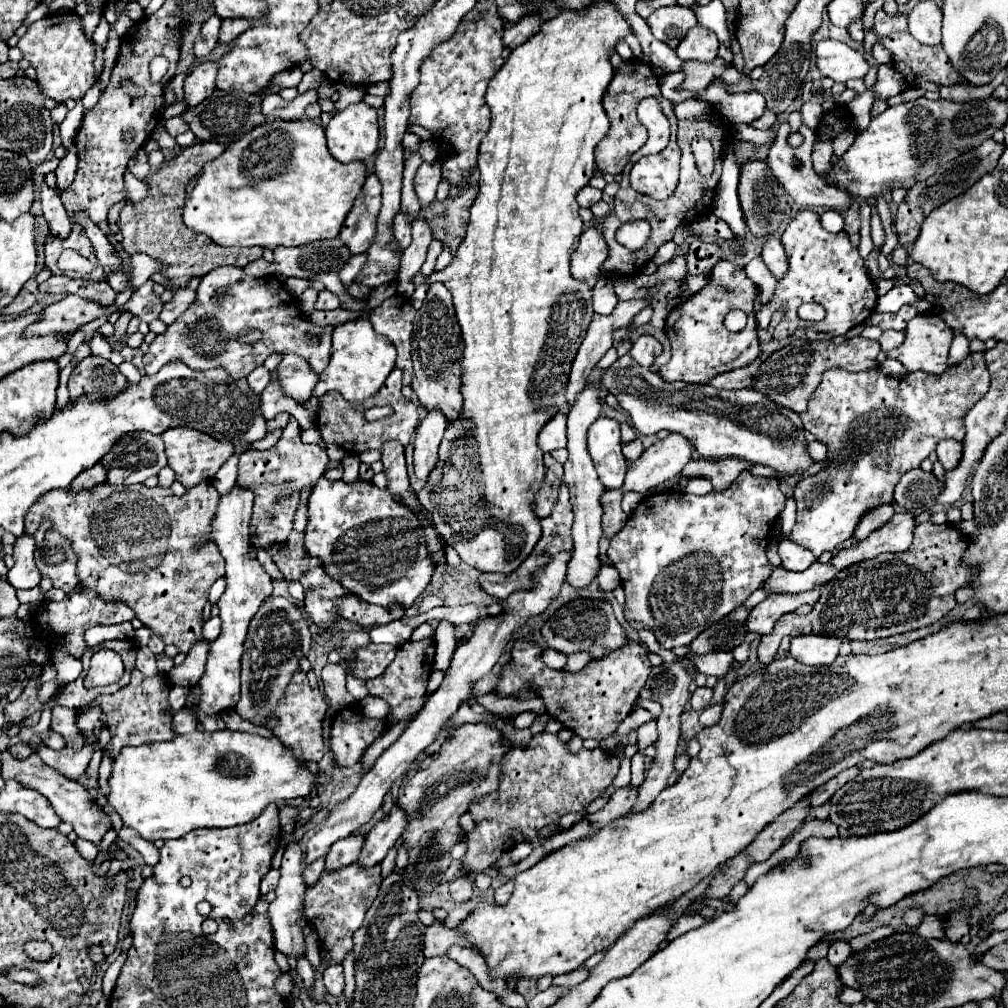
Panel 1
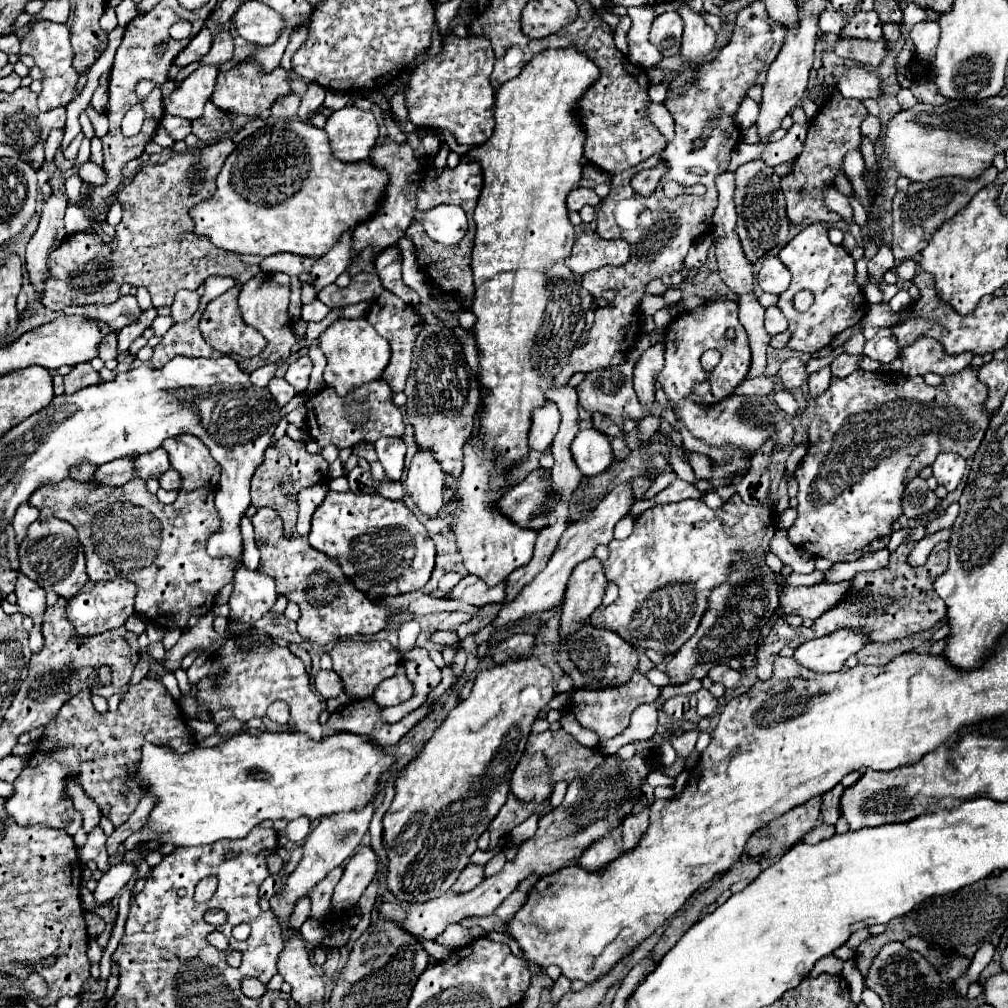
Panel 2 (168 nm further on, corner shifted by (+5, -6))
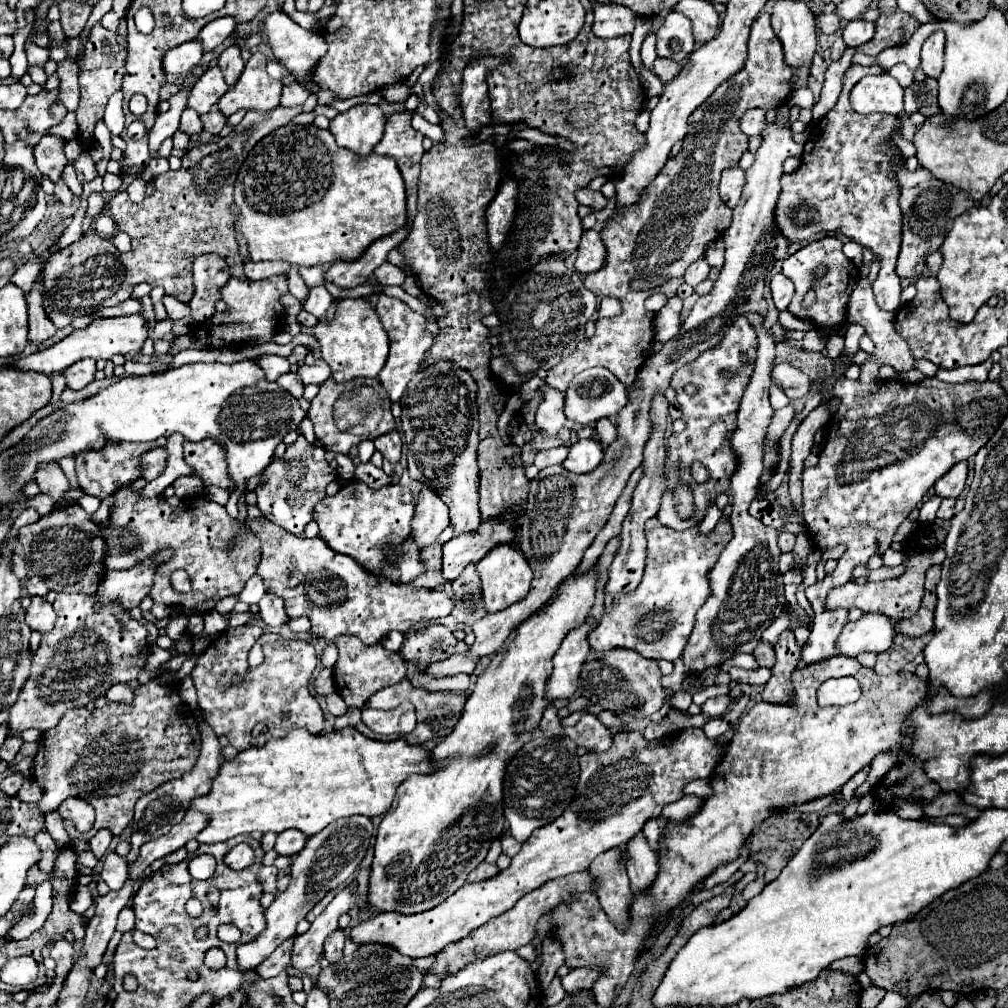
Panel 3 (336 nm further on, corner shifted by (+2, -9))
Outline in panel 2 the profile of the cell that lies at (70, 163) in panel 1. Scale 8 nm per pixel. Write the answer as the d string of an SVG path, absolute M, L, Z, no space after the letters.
M53 191L53 195L45 201L39 227L31 241L27 243L27 257L25 265L31 277L31 283L35 291L39 293L43 289L43 281L47 279L47 255L59 243L65 239L65 227L63 227L63 215L67 209L67 195L63 191Z

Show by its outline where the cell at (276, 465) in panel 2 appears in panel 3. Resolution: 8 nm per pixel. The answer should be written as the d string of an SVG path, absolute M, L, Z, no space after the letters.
M300 434L298 440L286 448L286 454L282 458L276 458L262 472L262 480L256 486L258 508L262 510L262 514L294 536L302 536L304 526L312 520L312 510L316 502L326 496L326 486L338 478L336 470L332 470L326 460L316 462L312 458L312 450L312 444Z

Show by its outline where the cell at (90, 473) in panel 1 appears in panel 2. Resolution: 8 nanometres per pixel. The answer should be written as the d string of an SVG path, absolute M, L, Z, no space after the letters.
M121 457L115 459L111 463L103 463L103 467L97 467L93 473L93 481L99 485L125 485L127 481L131 481L133 475L133 463L129 457Z

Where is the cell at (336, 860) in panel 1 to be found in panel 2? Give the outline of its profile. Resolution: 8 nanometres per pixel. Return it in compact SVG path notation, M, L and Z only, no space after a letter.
M335 867L325 879L321 879L313 891L311 891L311 917L313 919L323 919L325 915L329 915L329 909L331 909L331 895L333 895L333 889L335 885L339 883L343 875L343 867Z

